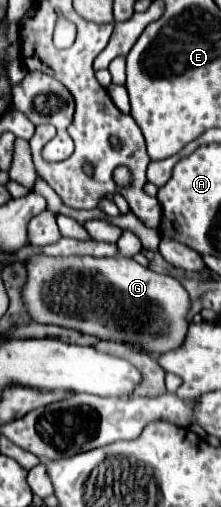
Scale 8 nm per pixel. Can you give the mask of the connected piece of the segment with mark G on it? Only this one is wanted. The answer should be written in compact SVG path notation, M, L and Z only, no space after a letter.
M33 257L27 261L27 283L23 289L23 299L27 303L29 315L37 323L51 323L67 329L85 331L89 335L101 335L101 339L123 341L143 351L165 353L181 345L189 323L185 323L185 311L189 311L189 295L177 279L169 275L159 275L149 267L139 265L129 257L119 257L119 269L115 257L95 259L95 257Z

